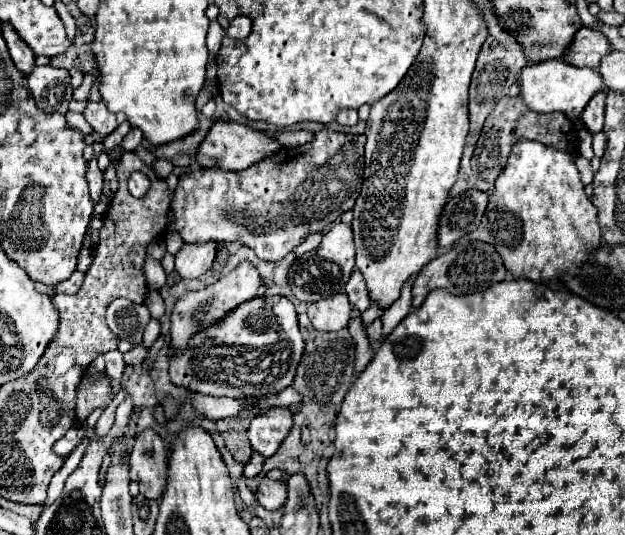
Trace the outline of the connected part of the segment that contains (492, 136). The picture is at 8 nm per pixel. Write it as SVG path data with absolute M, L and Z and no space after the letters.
M503 96L503 98L499 98L493 112L487 116L485 126L483 126L483 130L479 134L479 140L477 140L477 146L475 146L475 154L471 158L473 174L477 178L483 178L489 184L493 184L497 180L497 176L503 172L503 168L507 164L507 156L511 152L511 146L517 140L537 140L537 142L559 146L559 148L567 150L569 154L575 156L575 162L577 162L577 168L581 172L583 184L587 186L587 184L593 182L595 172L591 170L591 162L585 160L583 156L579 156L579 152L577 152L577 132L575 132L575 126L571 124L571 120L567 116L563 116L561 112L539 114L539 112L527 108L521 96Z

